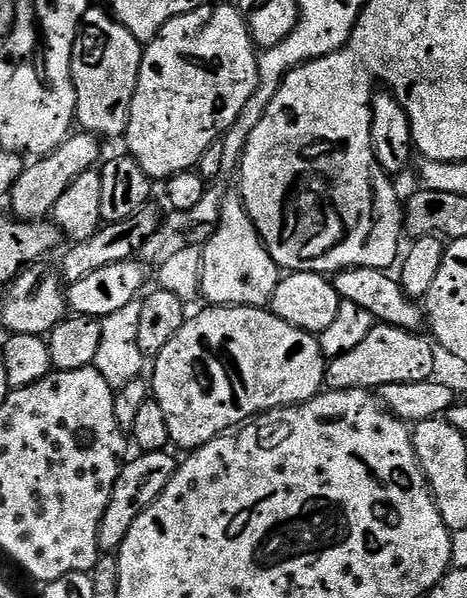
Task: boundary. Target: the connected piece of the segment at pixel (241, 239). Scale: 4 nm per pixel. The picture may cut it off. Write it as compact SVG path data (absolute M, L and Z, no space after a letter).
M237 192L225 194L214 231L210 242L201 246L201 300L206 300L205 304L210 307L247 305L253 309L261 309L269 306L280 280L280 270L266 250L266 245Z

